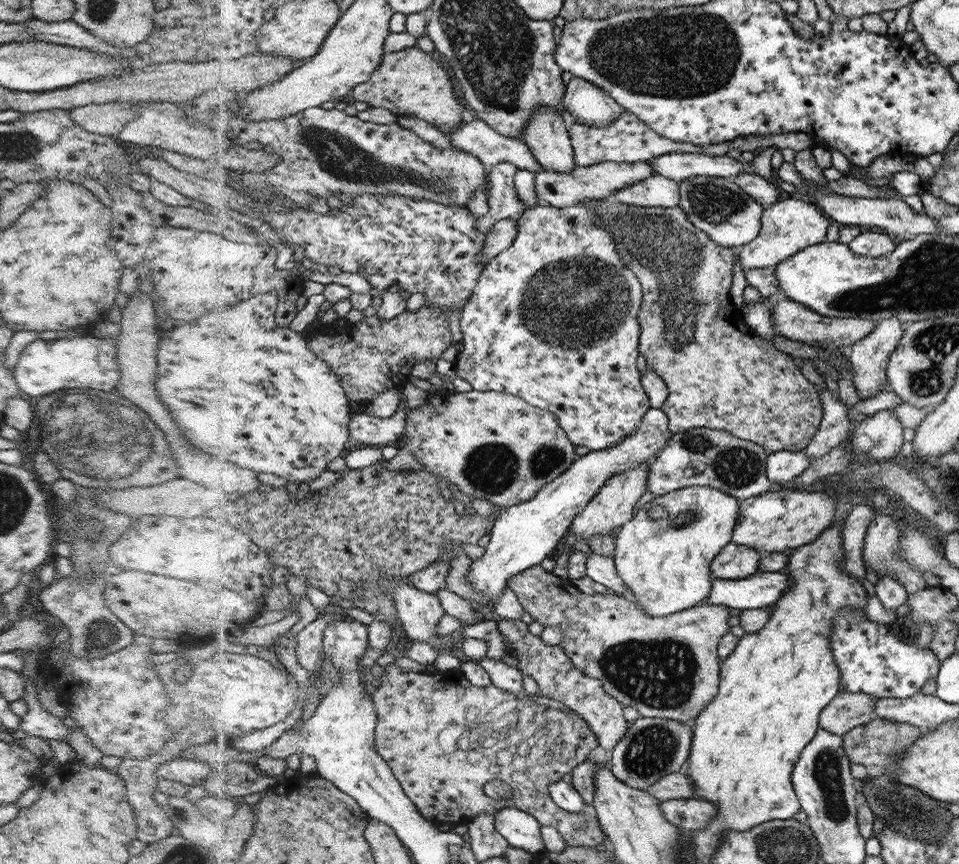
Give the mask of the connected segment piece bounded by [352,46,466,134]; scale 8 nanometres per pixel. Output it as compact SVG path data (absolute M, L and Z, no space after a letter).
M418 46L386 53L383 63L372 78L353 90L353 97L373 107L387 108L397 116L424 119L445 134L453 133L465 123L466 106L458 100L456 86L438 55L437 52L424 52Z

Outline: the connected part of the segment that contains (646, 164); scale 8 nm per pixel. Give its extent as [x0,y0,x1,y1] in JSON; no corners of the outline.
[534,160,655,208]

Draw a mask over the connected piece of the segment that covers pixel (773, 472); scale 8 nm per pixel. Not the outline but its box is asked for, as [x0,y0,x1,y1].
[767,450,809,482]

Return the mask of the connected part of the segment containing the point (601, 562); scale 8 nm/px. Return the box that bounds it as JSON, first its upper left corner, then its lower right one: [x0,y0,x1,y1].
[586,552,635,601]

